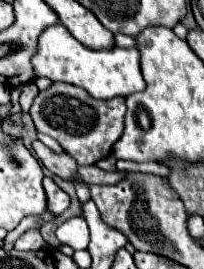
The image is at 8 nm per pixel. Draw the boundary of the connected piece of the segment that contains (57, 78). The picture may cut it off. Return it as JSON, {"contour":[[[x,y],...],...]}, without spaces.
{"contour":[[[54,24],[48,26],[36,44],[36,54],[32,56],[34,76],[46,76],[52,82],[68,82],[88,90],[94,98],[108,100],[116,96],[130,96],[134,92],[142,92],[146,82],[140,72],[140,54],[136,48],[106,48],[92,50],[80,44],[66,26]]]}

